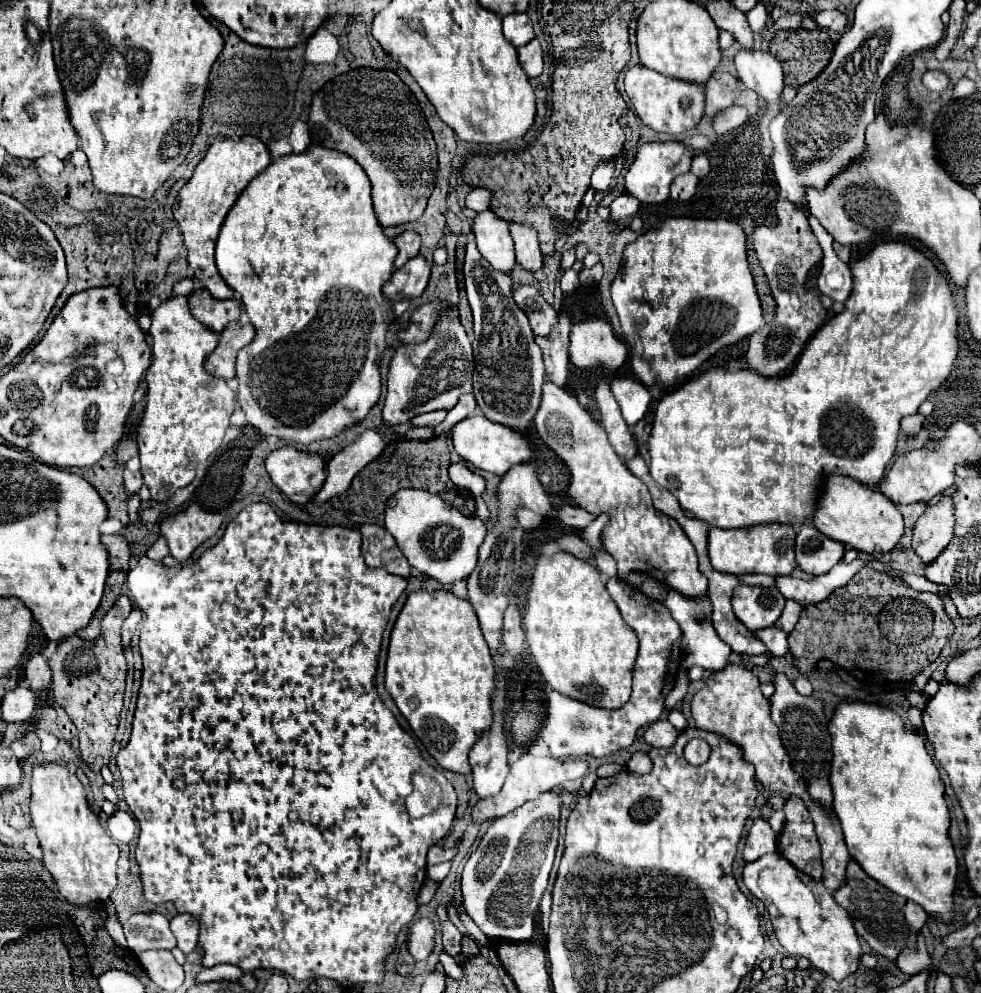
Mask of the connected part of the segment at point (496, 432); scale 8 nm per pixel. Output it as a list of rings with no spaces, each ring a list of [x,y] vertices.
[[[470,416],[470,418],[460,420],[452,428],[450,438],[452,438],[454,450],[458,452],[460,458],[470,462],[478,470],[492,472],[498,476],[502,476],[502,472],[506,472],[506,468],[532,458],[530,440],[526,440],[526,436],[518,436],[518,432],[510,432],[510,428],[494,424],[494,422],[486,420],[484,416]]]

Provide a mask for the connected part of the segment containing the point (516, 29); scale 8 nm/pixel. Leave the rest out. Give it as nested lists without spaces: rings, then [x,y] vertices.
[[[522,12],[522,14],[508,14],[508,16],[502,18],[502,24],[504,24],[504,38],[508,42],[512,42],[516,48],[528,44],[534,38],[532,22],[530,22],[526,12]]]

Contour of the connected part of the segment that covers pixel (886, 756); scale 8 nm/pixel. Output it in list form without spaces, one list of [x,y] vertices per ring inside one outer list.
[[[842,702],[836,708],[836,714],[830,722],[830,734],[832,734],[832,774],[830,774],[830,784],[832,784],[832,792],[834,792],[834,812],[842,824],[842,832],[844,832],[844,842],[848,846],[848,852],[854,860],[858,860],[858,864],[864,868],[864,872],[868,876],[872,876],[874,880],[878,880],[882,886],[886,886],[888,890],[892,890],[894,894],[908,898],[916,904],[922,904],[922,908],[936,920],[940,922],[952,922],[954,920],[954,890],[956,890],[956,878],[958,878],[958,858],[954,852],[954,846],[950,842],[948,836],[948,828],[950,828],[950,814],[948,814],[948,806],[944,800],[944,782],[940,778],[938,768],[932,762],[932,756],[926,750],[926,736],[922,732],[912,732],[906,728],[906,724],[902,722],[902,718],[892,712],[890,708],[878,706],[878,704],[866,704],[866,702]]]

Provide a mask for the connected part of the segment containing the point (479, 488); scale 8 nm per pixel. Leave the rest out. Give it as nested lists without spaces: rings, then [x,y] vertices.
[[[450,464],[448,474],[450,474],[450,480],[452,480],[456,486],[470,490],[474,496],[480,496],[480,494],[484,492],[484,488],[486,488],[484,478],[478,476],[478,474],[474,474],[474,472],[472,472],[468,466],[464,466],[464,464]]]

